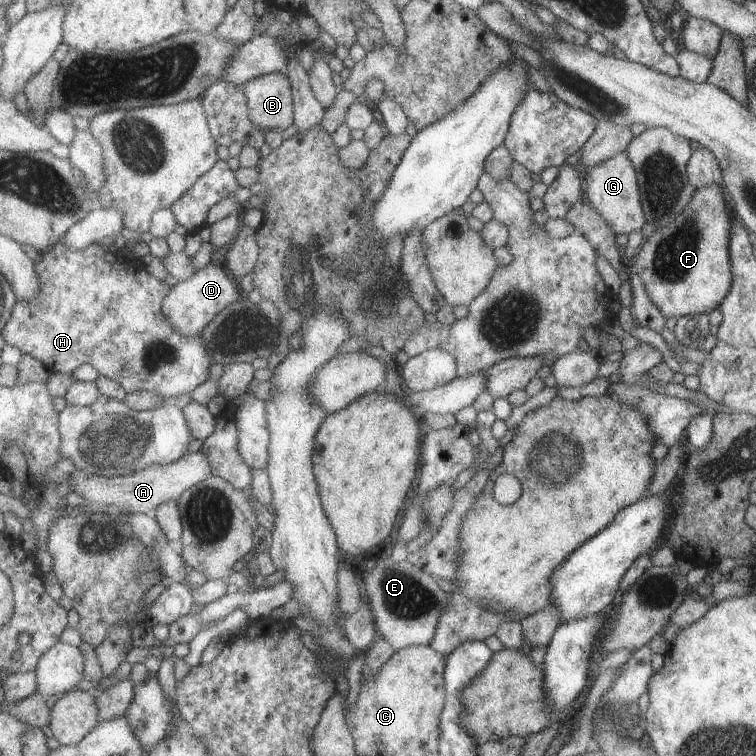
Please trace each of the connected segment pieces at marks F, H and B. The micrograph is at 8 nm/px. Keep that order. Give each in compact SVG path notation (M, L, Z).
M701 186L693 189L691 201L687 206L667 222L667 226L655 228L653 235L642 241L641 248L635 256L635 270L643 286L649 302L655 305L661 315L666 318L693 316L693 314L710 313L714 310L730 288L731 274L729 260L729 220L727 208L722 198L722 186Z
M61 242L45 252L36 265L43 292L35 302L18 300L11 321L3 330L4 341L43 362L51 372L73 373L80 365L91 364L100 376L113 380L127 394L147 390L161 394L163 402L168 404L183 394L193 392L195 387L211 379L211 364L215 362L207 350L207 342L201 338L203 334L187 336L181 330L175 330L167 318L163 308L173 287L155 278L146 268L137 270L133 260L125 264L107 262L107 252L107 247L100 246L99 242L93 242L85 250L71 250L71 246Z
M270 73L246 83L251 120L263 131L280 131L295 125L294 84L285 73Z

